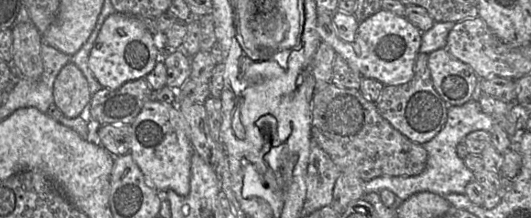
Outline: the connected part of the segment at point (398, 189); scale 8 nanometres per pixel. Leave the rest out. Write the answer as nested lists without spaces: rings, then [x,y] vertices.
[[[470,99],[463,105],[450,105],[447,120],[439,133],[430,141],[422,144],[427,151],[426,167],[414,176],[379,176],[367,181],[364,194],[378,193],[384,189],[392,191],[401,200],[406,200],[418,192],[432,192],[440,196],[451,193],[464,194],[468,183],[474,180],[474,172],[467,168],[464,160],[457,154],[457,145],[471,132],[485,130],[491,133],[495,122],[492,117],[484,113],[477,100]]]

